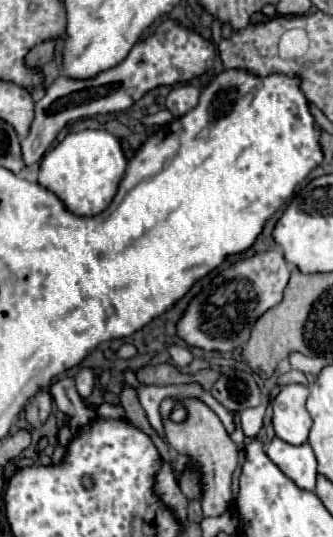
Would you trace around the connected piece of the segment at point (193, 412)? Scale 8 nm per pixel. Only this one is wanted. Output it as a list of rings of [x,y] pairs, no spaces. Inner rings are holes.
[[[167,397],[167,399],[163,399],[161,417],[163,417],[165,435],[167,435],[171,449],[175,449],[177,453],[189,455],[203,471],[203,481],[205,481],[205,495],[201,501],[203,515],[205,517],[219,517],[221,513],[225,513],[227,503],[231,501],[231,473],[235,471],[235,465],[237,465],[237,453],[239,453],[237,445],[227,435],[219,417],[197,397],[187,397],[187,399]],[[175,405],[181,405],[187,411],[185,421],[181,421],[181,423],[171,419]]]

